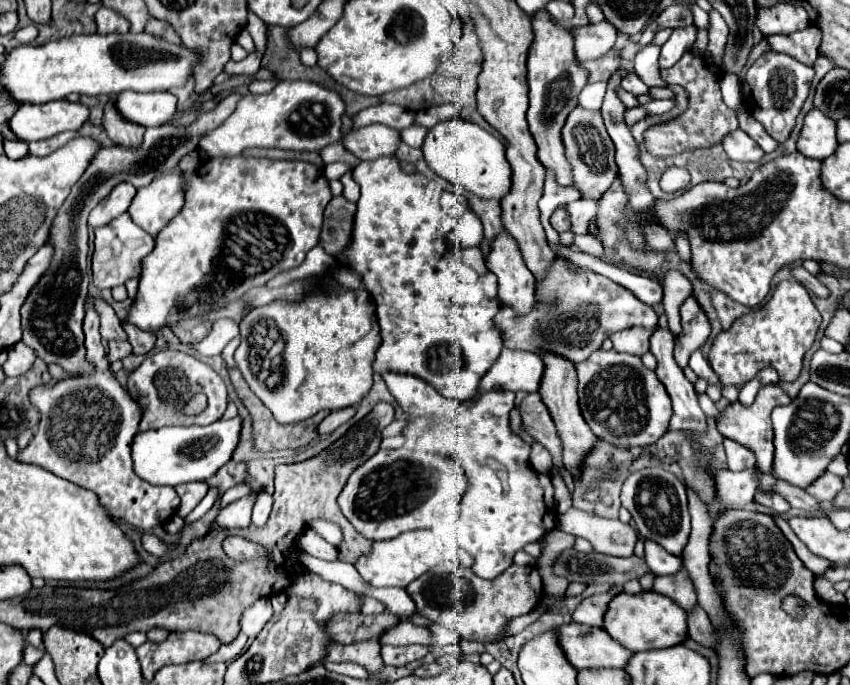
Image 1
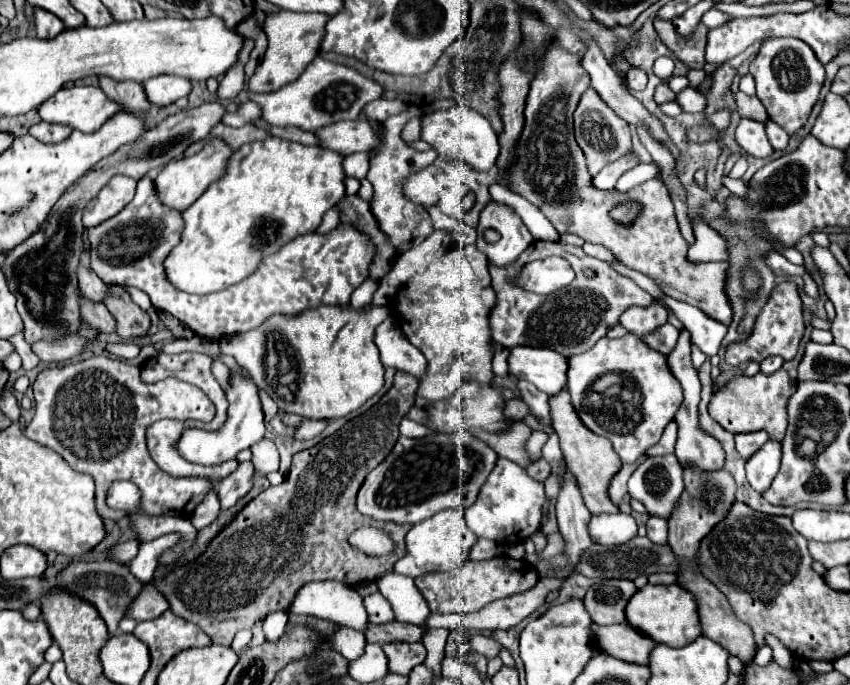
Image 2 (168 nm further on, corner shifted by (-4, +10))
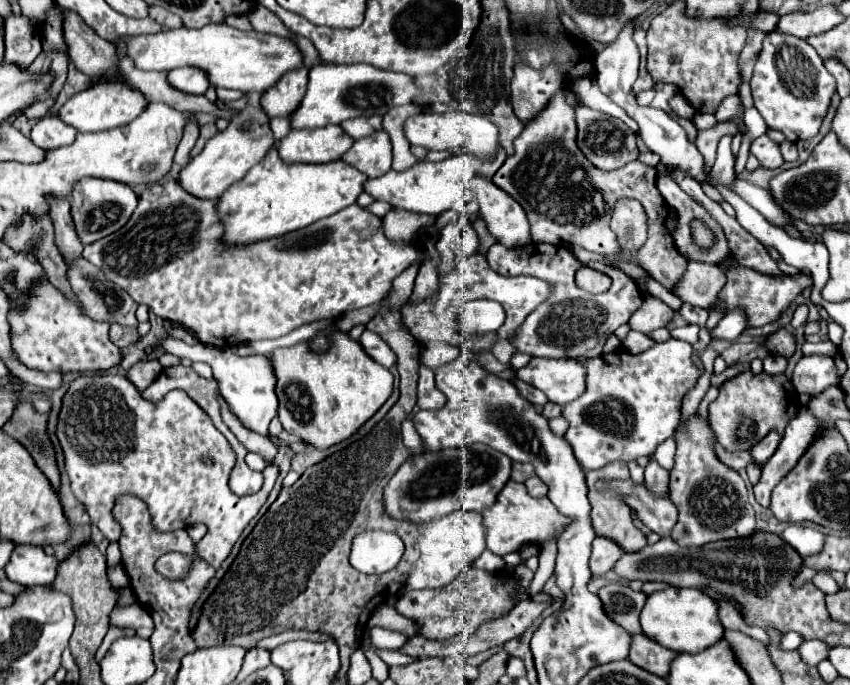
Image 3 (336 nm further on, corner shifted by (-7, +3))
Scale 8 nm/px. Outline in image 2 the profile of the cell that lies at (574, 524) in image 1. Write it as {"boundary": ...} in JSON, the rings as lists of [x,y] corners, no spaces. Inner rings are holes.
{"boundary":[[[599,514],[589,520],[591,540],[603,546],[619,546],[637,536],[637,522],[631,514]]]}

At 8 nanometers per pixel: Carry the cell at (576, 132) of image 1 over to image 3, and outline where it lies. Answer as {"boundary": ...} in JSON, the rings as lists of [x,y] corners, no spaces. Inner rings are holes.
{"boundary":[[[578,107],[576,109],[576,125],[578,125],[578,137],[576,143],[580,151],[602,171],[614,171],[630,161],[638,159],[638,147],[636,147],[636,135],[616,117],[610,117],[602,111],[594,111],[590,107]]]}

